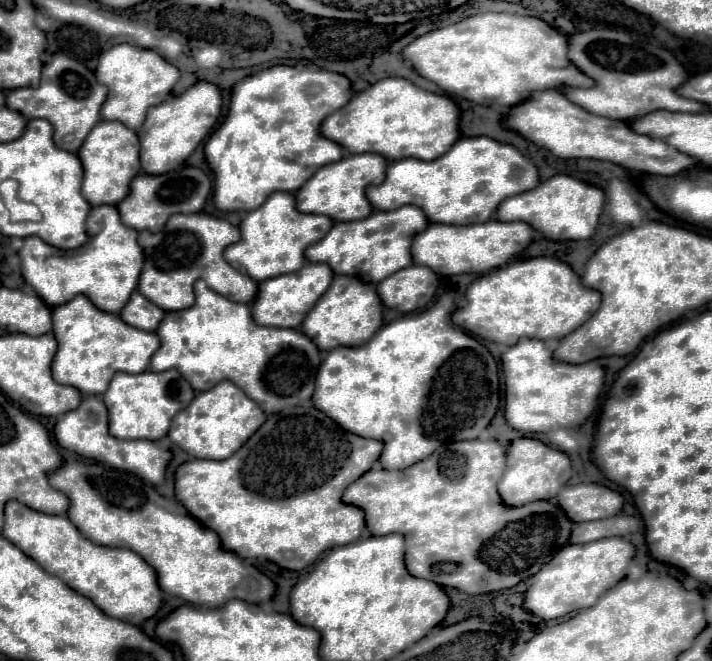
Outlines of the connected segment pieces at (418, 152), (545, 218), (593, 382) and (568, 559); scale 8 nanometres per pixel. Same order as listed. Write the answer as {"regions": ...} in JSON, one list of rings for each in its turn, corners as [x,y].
{"regions":[[[[389,77],[357,93],[345,107],[331,113],[321,133],[339,143],[349,153],[379,153],[387,161],[397,159],[437,159],[459,139],[461,107],[445,95],[425,91],[403,77]]],[[[555,175],[531,191],[505,199],[497,209],[497,219],[525,221],[535,231],[543,233],[547,239],[553,241],[589,239],[597,229],[603,203],[605,203],[605,193],[601,187],[575,179],[571,175]]],[[[521,339],[507,353],[503,353],[503,373],[505,373],[505,419],[511,427],[523,433],[549,433],[561,427],[583,425],[597,409],[599,395],[605,385],[605,365],[597,361],[571,365],[553,359],[553,349],[539,339]]],[[[609,537],[593,543],[563,547],[551,563],[543,565],[541,571],[533,575],[533,583],[525,593],[525,609],[533,615],[539,615],[541,619],[557,619],[591,607],[605,591],[615,587],[627,575],[627,567],[635,553],[635,545],[623,537]]]]}

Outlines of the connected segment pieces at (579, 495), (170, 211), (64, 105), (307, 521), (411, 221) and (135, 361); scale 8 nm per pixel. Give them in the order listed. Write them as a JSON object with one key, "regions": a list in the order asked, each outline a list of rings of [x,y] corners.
{"regions":[[[[581,483],[569,485],[557,495],[559,505],[573,521],[597,521],[619,515],[625,505],[625,497],[605,485]]],[[[179,167],[165,175],[137,175],[131,183],[131,195],[117,203],[121,221],[135,231],[161,231],[167,219],[175,213],[201,213],[213,193],[213,177],[199,167]]],[[[57,53],[51,63],[43,67],[41,85],[37,89],[15,89],[7,95],[7,107],[23,113],[27,119],[47,119],[55,133],[55,145],[59,149],[77,153],[89,131],[101,121],[101,107],[107,99],[107,87],[101,85],[93,71],[89,71],[77,59]]],[[[303,403],[269,415],[257,433],[229,459],[195,459],[183,463],[175,473],[175,495],[199,523],[221,537],[223,547],[237,553],[241,559],[265,557],[285,569],[301,571],[323,551],[361,539],[367,529],[365,513],[361,507],[343,503],[341,495],[347,485],[357,481],[379,461],[381,451],[381,441],[353,435],[311,403]]],[[[405,205],[395,211],[373,211],[361,221],[335,223],[321,241],[307,247],[305,257],[313,263],[327,263],[337,275],[355,275],[365,283],[379,283],[393,275],[393,271],[413,265],[409,247],[413,243],[413,235],[417,235],[417,231],[425,231],[425,227],[429,227],[429,219],[421,207]]],[[[77,295],[69,303],[53,309],[53,333],[59,343],[57,355],[51,365],[53,377],[61,385],[79,389],[83,395],[105,393],[109,379],[113,379],[117,371],[147,371],[149,359],[161,345],[157,333],[137,329],[115,313],[97,311],[97,307],[93,307],[93,303],[85,299],[85,295]]]]}

